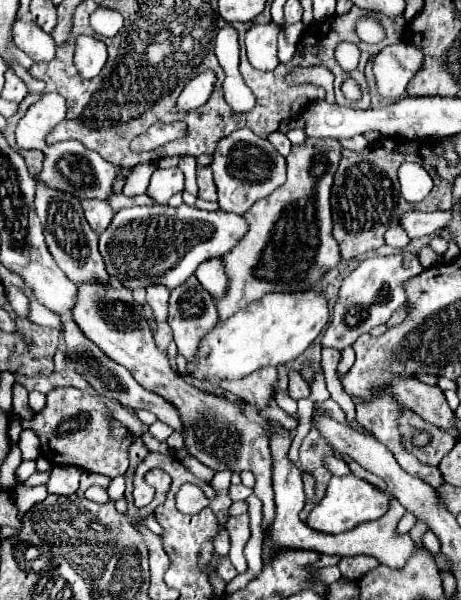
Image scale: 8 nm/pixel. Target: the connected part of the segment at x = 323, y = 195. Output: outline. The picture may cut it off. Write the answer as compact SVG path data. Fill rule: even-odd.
M307 138L303 144L291 148L287 156L287 182L245 212L243 218L249 222L249 232L235 250L221 258L229 278L225 294L217 298L221 322L267 292L313 288L321 276L341 260L339 246L331 236L329 196L343 148L337 140L315 138Z

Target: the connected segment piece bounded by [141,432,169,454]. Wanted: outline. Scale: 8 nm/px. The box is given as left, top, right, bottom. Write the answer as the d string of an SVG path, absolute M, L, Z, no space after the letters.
M145 432L145 434L141 436L141 440L143 440L143 444L147 446L147 450L149 450L149 452L161 452L161 454L169 452L169 446L167 446L167 444L163 444L163 442L157 442L149 432Z

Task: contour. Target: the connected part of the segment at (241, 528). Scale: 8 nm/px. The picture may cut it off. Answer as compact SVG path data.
M245 513L235 517L229 517L225 525L229 533L231 544L229 558L239 574L243 574L243 572L247 570L247 560L245 560L243 550L251 536L249 524L249 515Z

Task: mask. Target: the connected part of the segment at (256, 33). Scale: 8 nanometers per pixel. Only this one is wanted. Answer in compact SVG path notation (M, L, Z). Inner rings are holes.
M253 24L245 34L247 58L257 70L275 70L279 64L277 58L277 32L279 26L269 24Z

